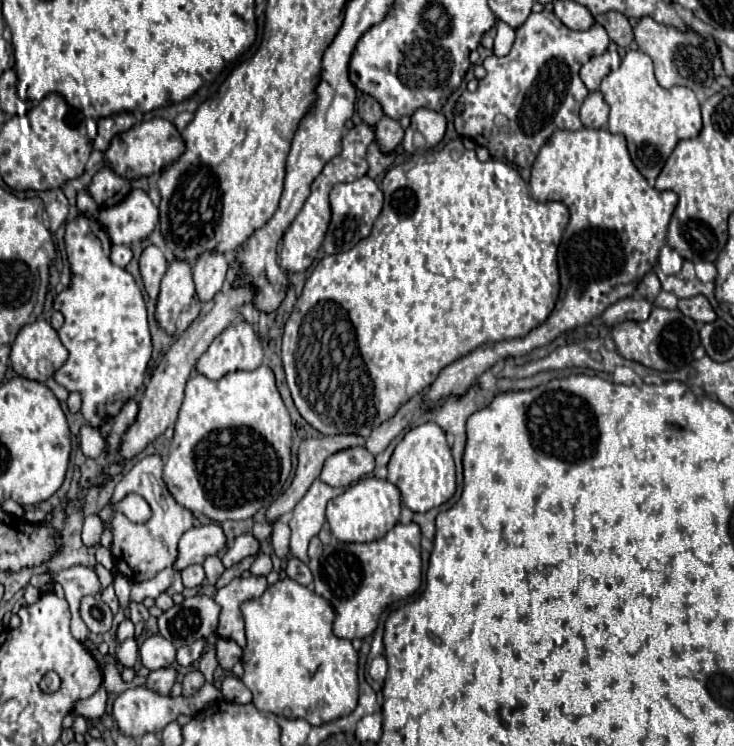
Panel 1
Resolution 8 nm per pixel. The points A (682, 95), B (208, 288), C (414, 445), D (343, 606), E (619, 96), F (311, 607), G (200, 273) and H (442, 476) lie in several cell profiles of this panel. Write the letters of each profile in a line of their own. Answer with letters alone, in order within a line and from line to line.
A E
B G
C H
D
F

